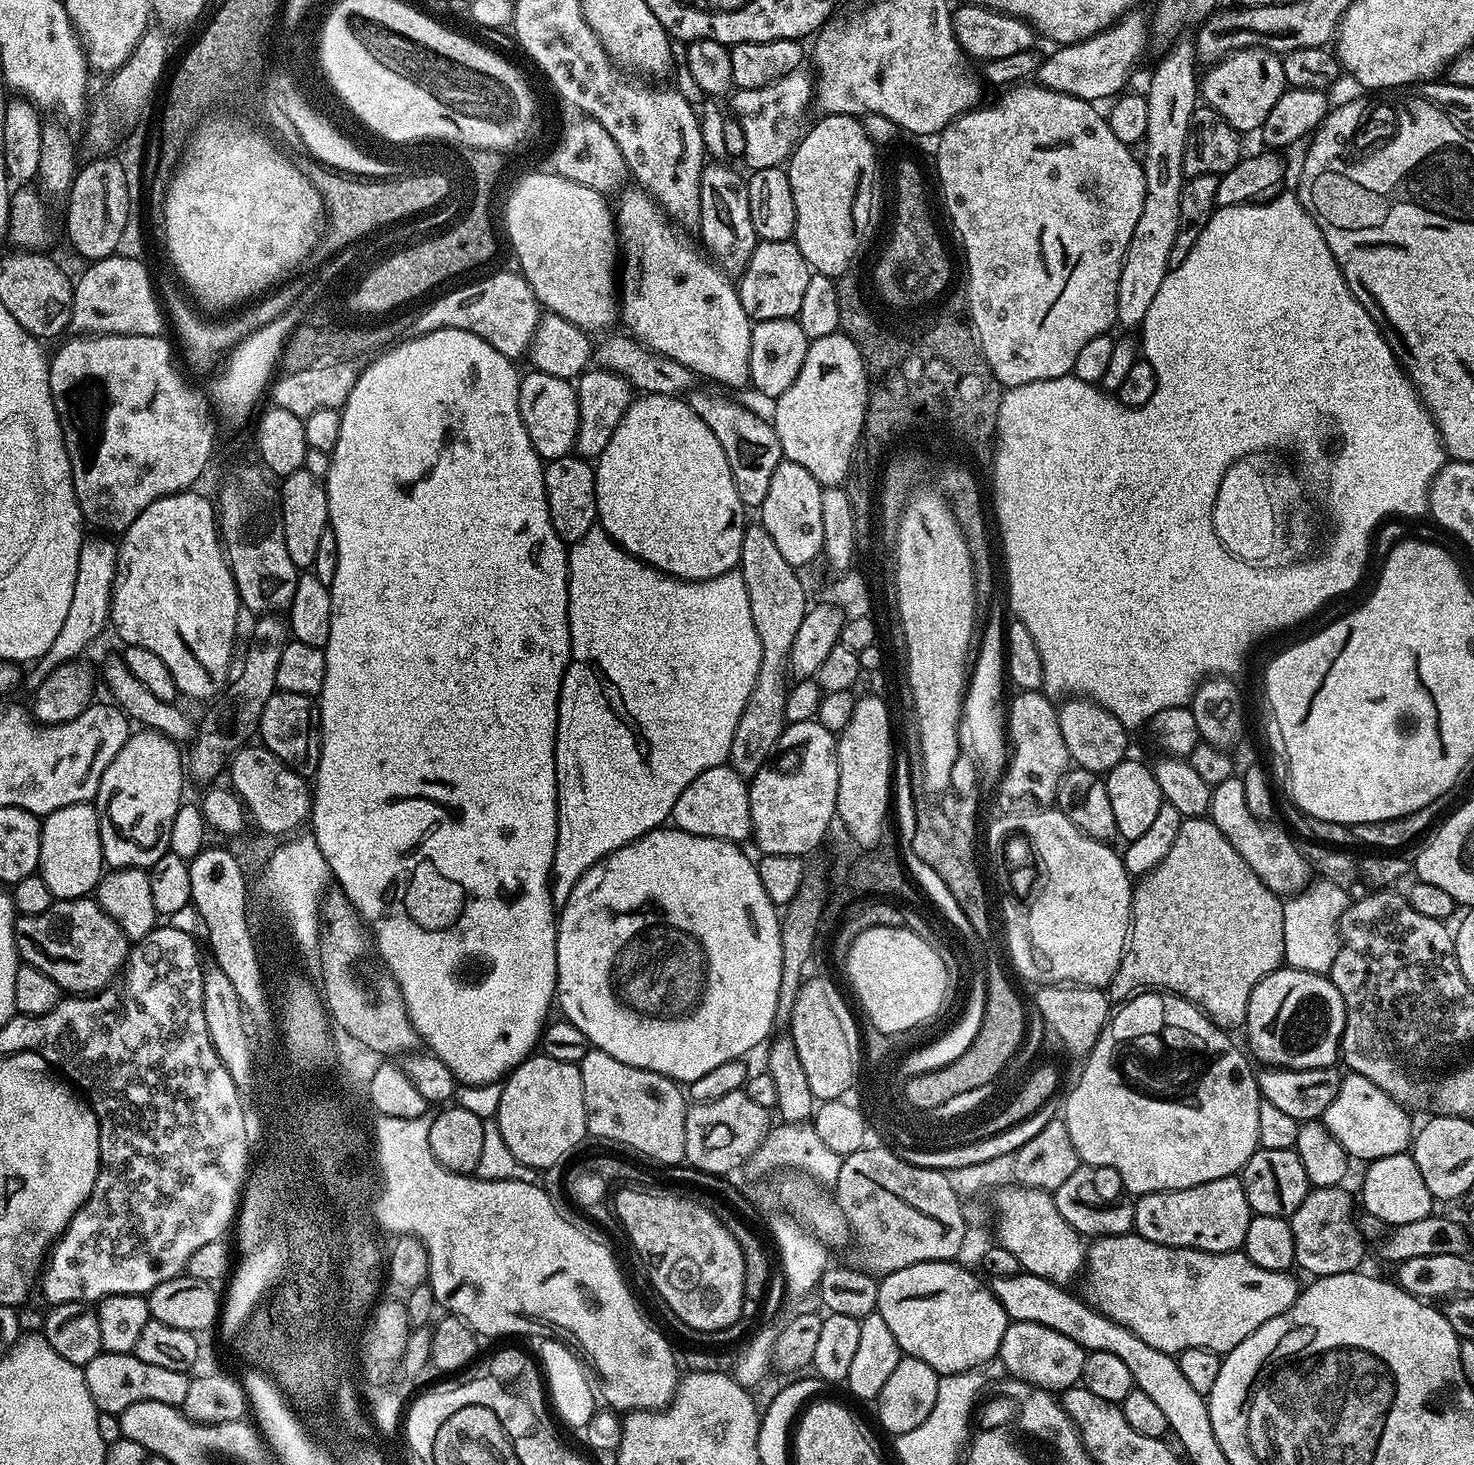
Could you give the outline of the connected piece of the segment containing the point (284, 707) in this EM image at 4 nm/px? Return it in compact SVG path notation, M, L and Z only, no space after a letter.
M273 692L258 721L258 736L263 747L276 755L287 768L305 778L315 777L320 765L320 714L313 697Z

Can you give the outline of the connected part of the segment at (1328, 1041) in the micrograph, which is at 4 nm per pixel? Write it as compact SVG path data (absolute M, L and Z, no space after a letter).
M1281 966L1254 986L1247 1032L1247 1051L1253 1057L1256 1055L1264 1066L1283 1070L1333 1067L1340 1056L1340 1039L1344 1033L1342 994L1338 994L1327 975Z

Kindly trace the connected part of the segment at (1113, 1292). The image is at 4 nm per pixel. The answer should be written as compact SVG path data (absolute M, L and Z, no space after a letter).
M1139 1234L1102 1236L1093 1239L1086 1248L1083 1299L1106 1318L1121 1324L1142 1338L1154 1350L1179 1354L1195 1348L1226 1354L1238 1346L1258 1326L1282 1314L1297 1298L1298 1287L1292 1274L1271 1272L1254 1266L1243 1251L1203 1252L1197 1248L1171 1248L1150 1242Z

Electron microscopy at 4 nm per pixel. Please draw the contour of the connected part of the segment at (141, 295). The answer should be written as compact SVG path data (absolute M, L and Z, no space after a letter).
M113 254L106 257L105 260L94 260L87 265L88 269L81 274L80 277L75 277L72 286L72 322L70 325L71 331L76 331L76 334L85 336L159 336L166 328L166 316L162 311L161 301L158 299L157 289L154 287L153 277L150 272L144 269L144 264L140 260L135 260L132 256L120 256L121 254Z

